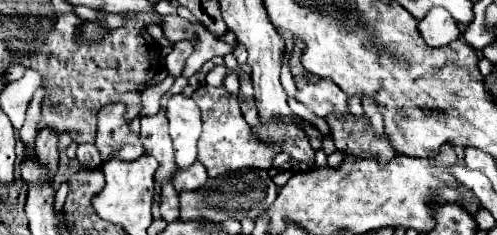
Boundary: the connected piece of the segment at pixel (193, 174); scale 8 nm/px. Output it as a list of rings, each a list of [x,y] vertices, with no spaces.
[[[195,162],[191,168],[177,172],[171,182],[173,182],[173,188],[175,188],[177,194],[193,192],[193,190],[201,188],[207,182],[207,172],[205,172],[201,162]]]

